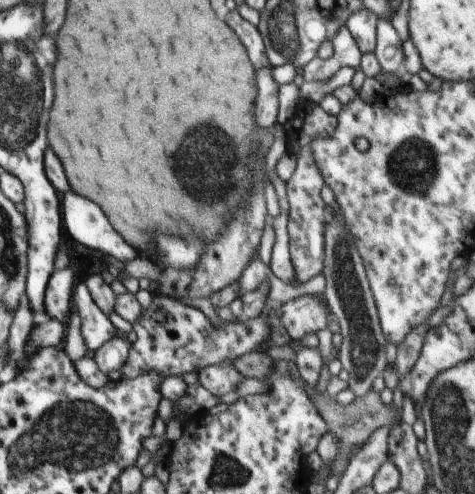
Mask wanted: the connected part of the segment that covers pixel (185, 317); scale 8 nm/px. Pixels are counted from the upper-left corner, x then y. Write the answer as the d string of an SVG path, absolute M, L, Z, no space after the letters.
M159 294L133 324L137 340L120 372L123 378L133 379L146 371L156 371L164 378L183 375L208 365L233 362L238 357L270 344L270 324L264 317L244 321L221 321L217 327L193 305Z

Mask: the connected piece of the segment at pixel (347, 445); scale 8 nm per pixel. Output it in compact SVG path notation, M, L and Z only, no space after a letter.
M304 380L302 382L306 394L308 394L317 411L322 415L322 418L325 419L329 431L332 431L340 439L339 455L333 461L333 466L331 467L331 474L336 473L340 478L349 464L348 452L350 448L356 446L356 444L363 445L375 430L386 425L391 426L395 420L395 416L398 415L396 408L393 404L392 409L384 405L380 401L380 394L374 390L371 390L366 396L356 397L350 404L342 406L336 401L335 397L328 396L326 392L320 393L315 386Z

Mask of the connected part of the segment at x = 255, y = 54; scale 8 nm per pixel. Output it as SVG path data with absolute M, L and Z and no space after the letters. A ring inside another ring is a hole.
M232 9L228 12L226 22L232 26L232 30L238 32L238 36L240 36L242 44L246 46L246 52L248 52L248 56L250 56L250 60L256 70L270 65L262 35L257 26L246 21L237 9Z

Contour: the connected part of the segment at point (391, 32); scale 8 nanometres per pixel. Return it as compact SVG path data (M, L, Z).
M384 19L378 21L377 43L374 53L384 73L401 73L404 70L403 42L390 21Z

